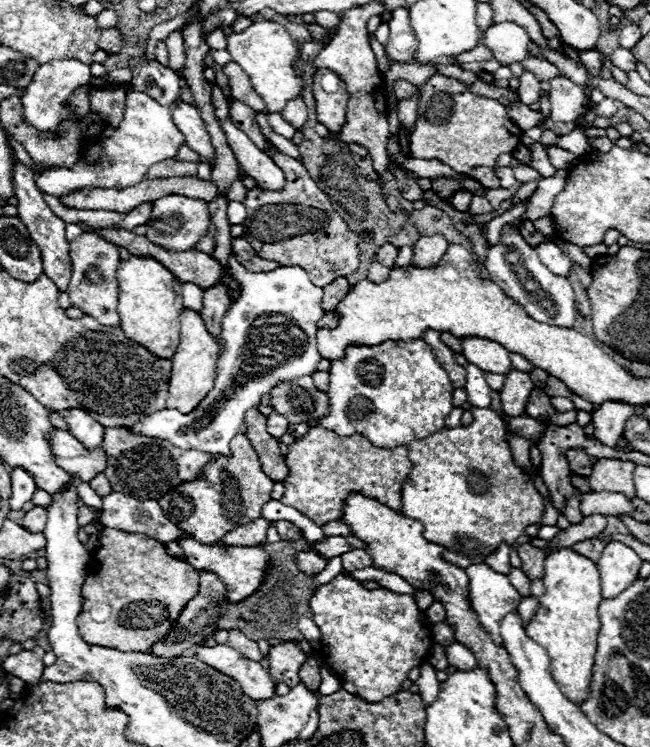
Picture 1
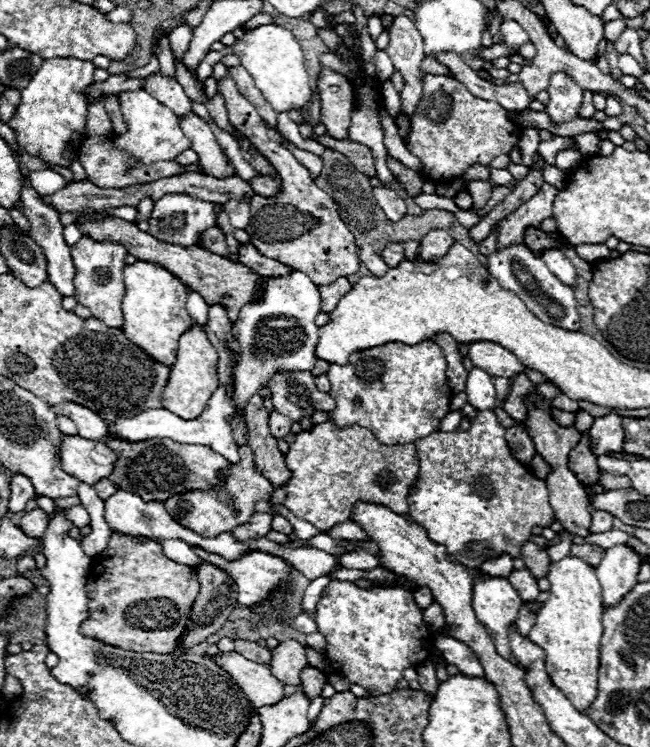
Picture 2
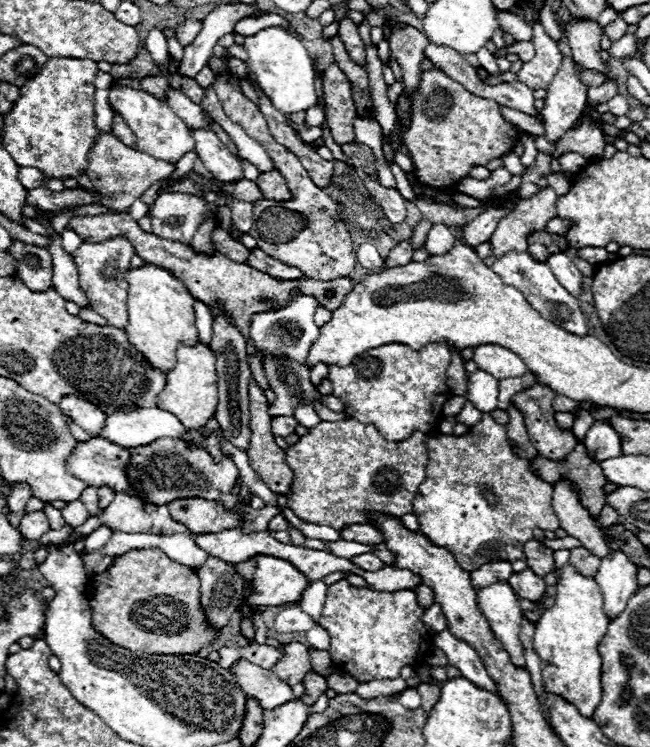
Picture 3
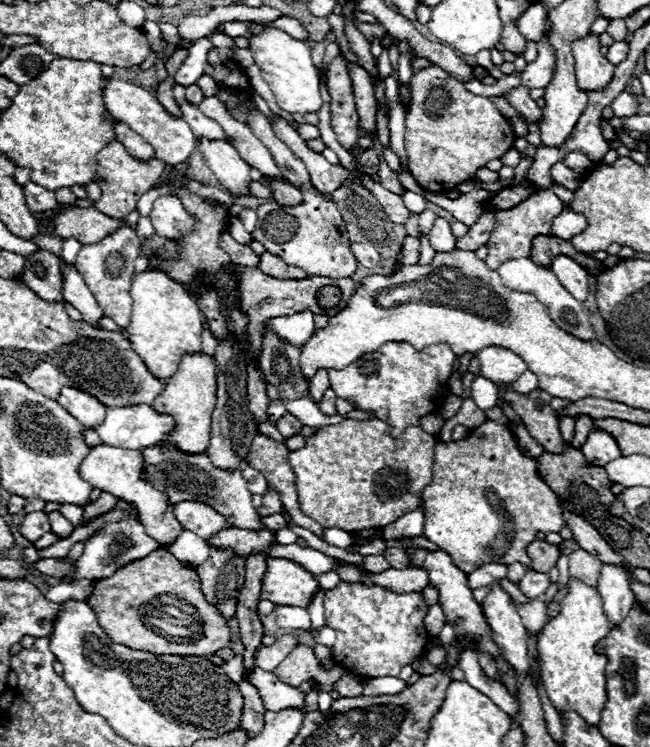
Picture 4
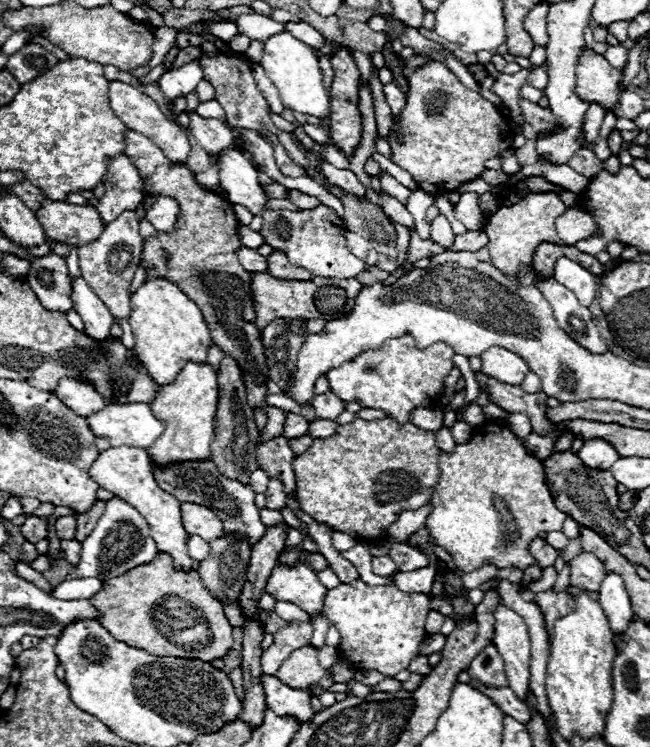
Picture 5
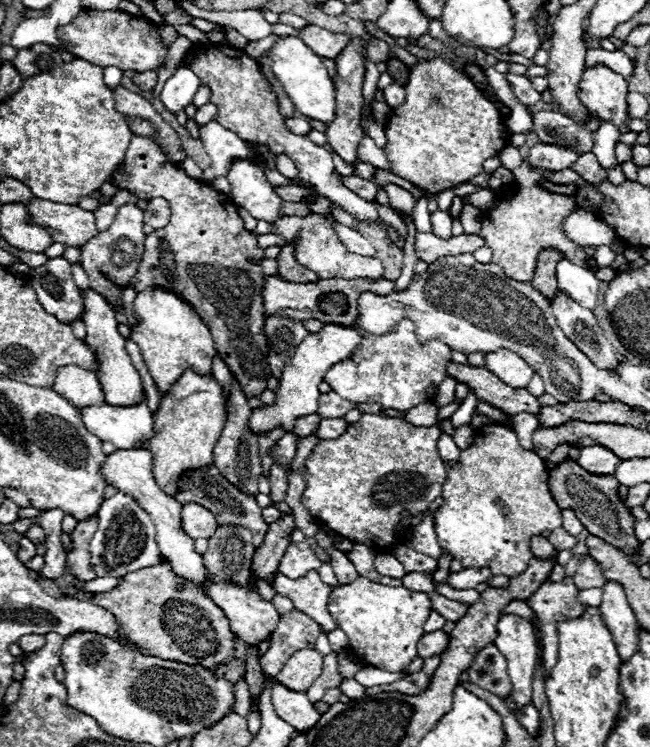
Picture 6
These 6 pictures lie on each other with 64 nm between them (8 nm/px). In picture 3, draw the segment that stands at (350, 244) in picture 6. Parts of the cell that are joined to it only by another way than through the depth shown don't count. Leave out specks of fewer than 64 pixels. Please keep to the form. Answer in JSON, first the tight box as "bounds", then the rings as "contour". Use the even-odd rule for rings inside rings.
{"bounds":[356,244,384,270],"contour":[[[362,244],[356,248],[356,256],[358,256],[358,262],[368,268],[368,270],[380,270],[384,266],[384,260],[380,258],[378,250],[372,246],[372,244]]]}

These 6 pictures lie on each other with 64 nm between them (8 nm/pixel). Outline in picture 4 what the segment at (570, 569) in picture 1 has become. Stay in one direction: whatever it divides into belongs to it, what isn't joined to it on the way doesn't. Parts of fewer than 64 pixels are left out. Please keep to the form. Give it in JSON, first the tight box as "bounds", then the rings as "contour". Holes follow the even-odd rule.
{"bounds":[536,578,612,724],"contour":[[[570,578],[566,588],[568,592],[560,600],[560,612],[546,620],[536,638],[536,648],[542,658],[542,682],[556,710],[574,710],[588,724],[598,724],[606,702],[606,656],[596,652],[596,644],[608,636],[612,624],[602,610],[602,598],[594,586]]]}

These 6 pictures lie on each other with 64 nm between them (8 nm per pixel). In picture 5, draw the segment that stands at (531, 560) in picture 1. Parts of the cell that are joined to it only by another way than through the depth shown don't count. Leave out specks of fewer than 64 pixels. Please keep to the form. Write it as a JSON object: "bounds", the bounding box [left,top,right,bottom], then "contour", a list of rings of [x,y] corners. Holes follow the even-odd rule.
{"bounds":[530,538,558,570],"contour":[[[536,538],[536,540],[532,540],[532,544],[530,544],[530,554],[532,554],[532,558],[534,558],[534,562],[536,564],[540,564],[540,568],[544,570],[544,568],[548,568],[548,566],[554,566],[554,562],[556,562],[556,558],[558,558],[558,550],[556,548],[552,548],[548,542],[546,542],[546,548],[544,548],[544,538]]]}

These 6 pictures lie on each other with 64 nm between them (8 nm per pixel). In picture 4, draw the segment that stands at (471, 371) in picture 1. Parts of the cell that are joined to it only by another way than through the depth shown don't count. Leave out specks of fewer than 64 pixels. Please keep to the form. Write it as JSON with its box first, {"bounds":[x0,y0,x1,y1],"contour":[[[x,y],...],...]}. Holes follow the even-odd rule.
{"bounds":[470,376,498,410],"contour":[[[476,376],[470,384],[470,398],[476,402],[480,410],[490,410],[498,404],[498,384],[490,378]]]}

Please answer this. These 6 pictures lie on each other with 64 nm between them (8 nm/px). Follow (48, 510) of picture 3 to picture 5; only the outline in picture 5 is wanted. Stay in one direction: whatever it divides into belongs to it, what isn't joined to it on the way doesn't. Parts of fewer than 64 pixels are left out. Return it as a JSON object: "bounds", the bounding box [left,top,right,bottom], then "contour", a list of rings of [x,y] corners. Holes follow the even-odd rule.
{"bounds":[56,516,76,540],"contour":[[[64,516],[64,518],[56,518],[56,532],[60,540],[72,540],[76,534],[76,518],[72,516]]]}

